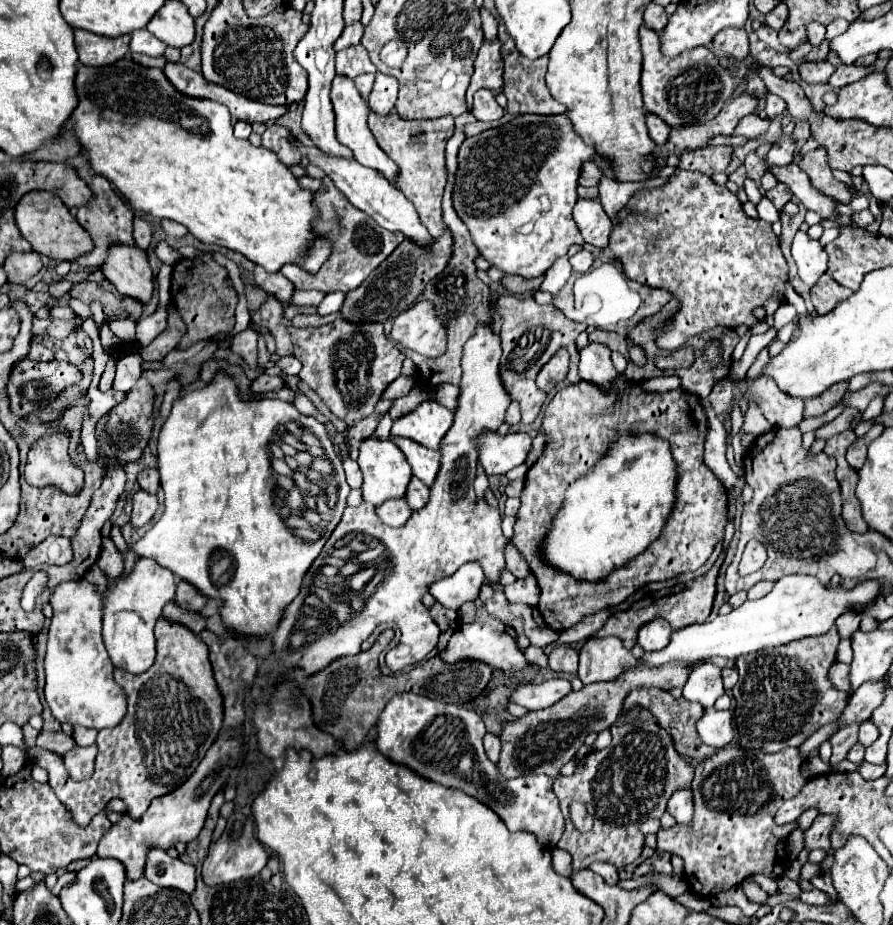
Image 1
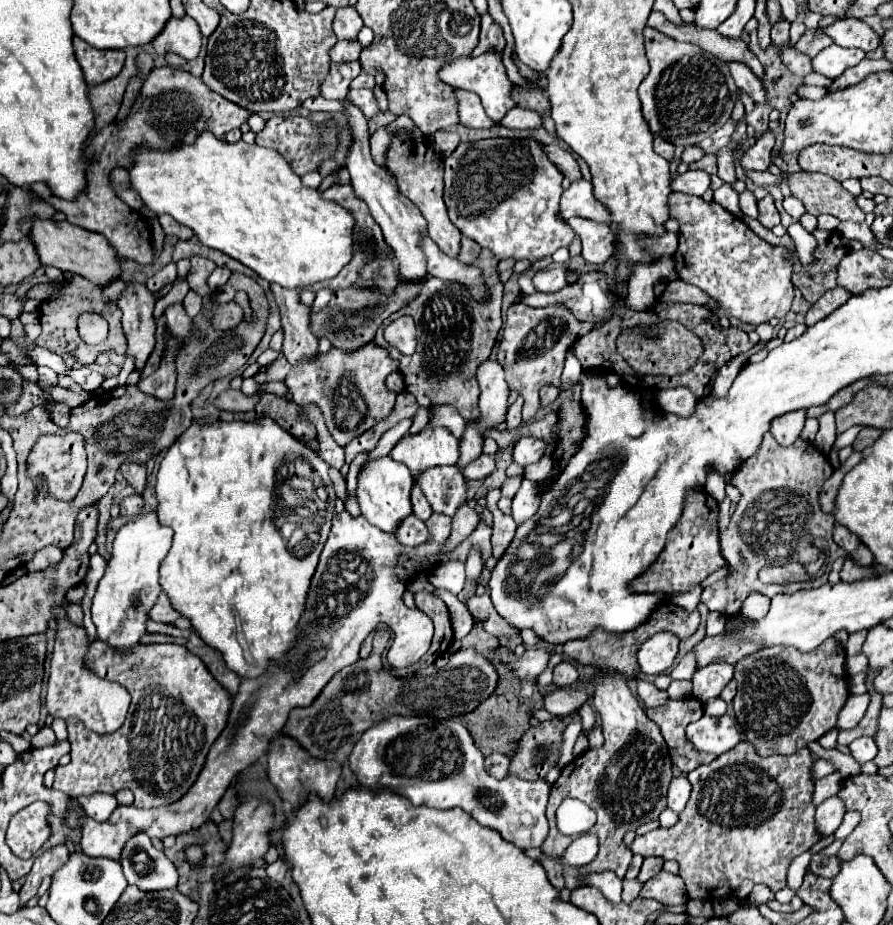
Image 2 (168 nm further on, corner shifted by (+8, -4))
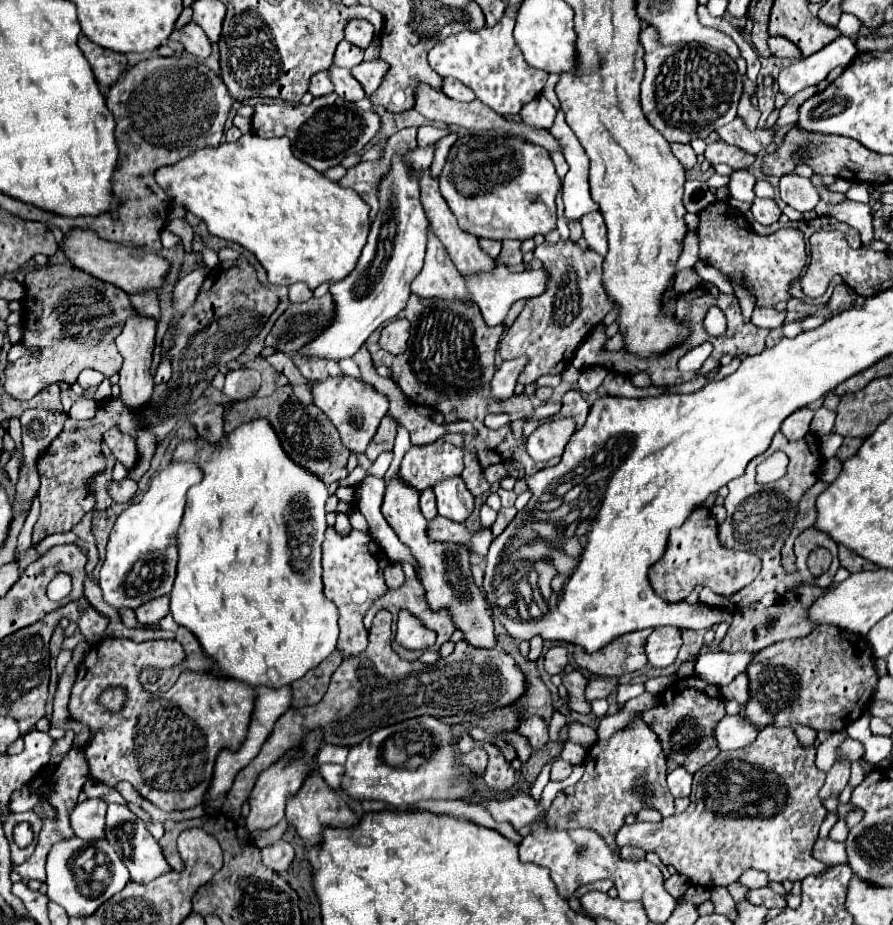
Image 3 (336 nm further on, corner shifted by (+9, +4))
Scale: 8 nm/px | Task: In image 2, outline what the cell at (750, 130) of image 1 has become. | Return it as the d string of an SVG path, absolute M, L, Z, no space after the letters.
M689 146L689 148L685 148L683 154L681 154L681 162L683 162L683 164L691 164L691 162L699 160L701 156L705 156L705 150L703 150L703 148L699 148L699 146Z

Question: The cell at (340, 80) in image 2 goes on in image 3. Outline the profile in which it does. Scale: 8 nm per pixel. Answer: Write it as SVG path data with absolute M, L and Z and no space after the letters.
M318 72L318 74L312 76L310 88L308 88L308 92L310 92L312 96L326 96L326 94L330 94L332 90L334 90L334 86L332 86L332 82L330 82L330 78L328 78L328 72Z

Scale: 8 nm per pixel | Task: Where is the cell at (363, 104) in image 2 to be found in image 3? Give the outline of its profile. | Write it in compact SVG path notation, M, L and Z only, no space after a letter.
M330 66L328 72L330 72L330 80L334 84L334 92L340 98L344 98L344 100L348 98L348 102L356 102L356 100L362 100L366 96L362 86L360 86L360 82L350 74L350 70Z

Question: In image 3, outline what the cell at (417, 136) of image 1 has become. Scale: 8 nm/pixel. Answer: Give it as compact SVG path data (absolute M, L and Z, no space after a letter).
M426 170L426 172L422 174L420 188L422 188L422 204L424 204L426 216L428 216L428 220L430 220L430 226L432 226L432 230L434 230L436 238L444 244L444 248L446 248L448 256L452 258L454 266L456 266L464 276L494 270L496 260L494 260L494 258L490 258L490 256L480 248L478 238L476 238L476 236L472 236L472 234L466 234L464 230L460 230L460 228L458 228L458 224L456 224L456 216L450 212L450 208L448 208L446 200L442 198L442 194L440 194L440 190L438 190L438 180L430 176L430 170Z

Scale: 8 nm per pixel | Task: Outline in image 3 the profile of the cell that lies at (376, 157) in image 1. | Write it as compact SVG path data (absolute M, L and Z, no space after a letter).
M428 230L428 250L424 268L412 282L412 292L420 298L444 298L474 304L472 296L468 294L468 288L464 286L462 274L456 270L432 230Z

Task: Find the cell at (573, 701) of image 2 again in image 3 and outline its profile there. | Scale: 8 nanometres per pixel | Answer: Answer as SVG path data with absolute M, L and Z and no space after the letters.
M594 678L588 682L586 688L586 698L596 700L596 698L608 698L618 686L618 678Z

